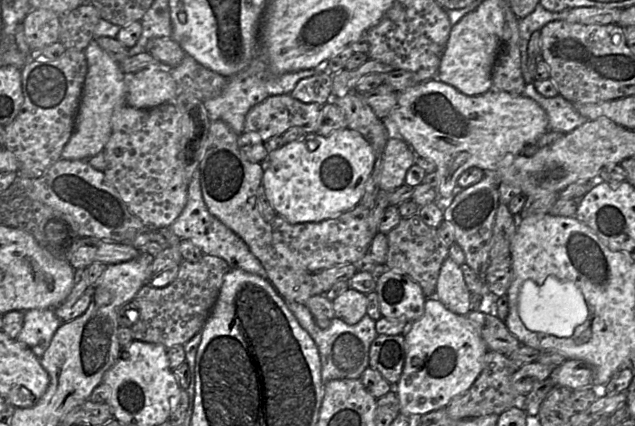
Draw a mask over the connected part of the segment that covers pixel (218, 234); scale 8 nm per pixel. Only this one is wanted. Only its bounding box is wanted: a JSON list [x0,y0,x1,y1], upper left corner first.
[169,168,266,278]

